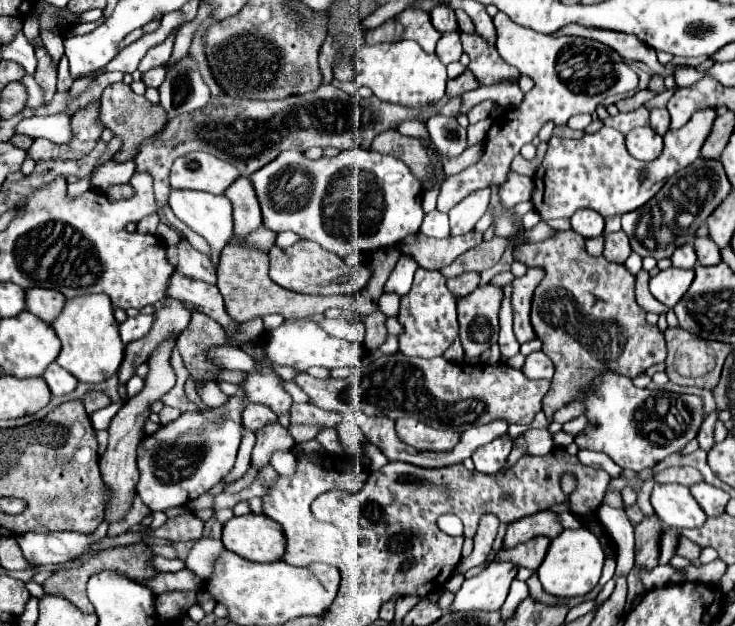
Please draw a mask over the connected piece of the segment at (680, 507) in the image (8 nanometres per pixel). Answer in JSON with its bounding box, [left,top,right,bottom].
[651,485,707,529]

